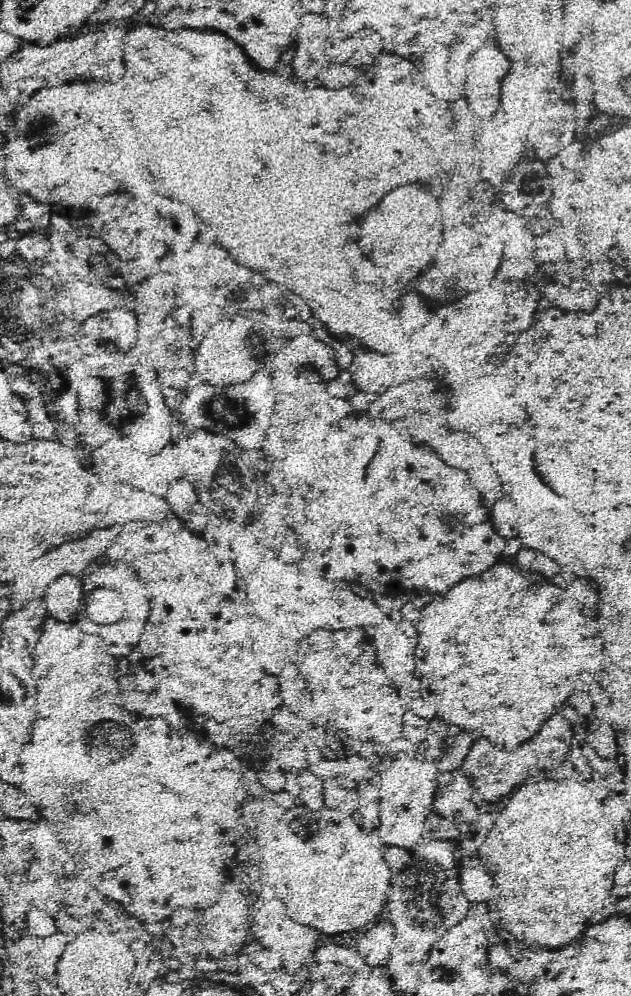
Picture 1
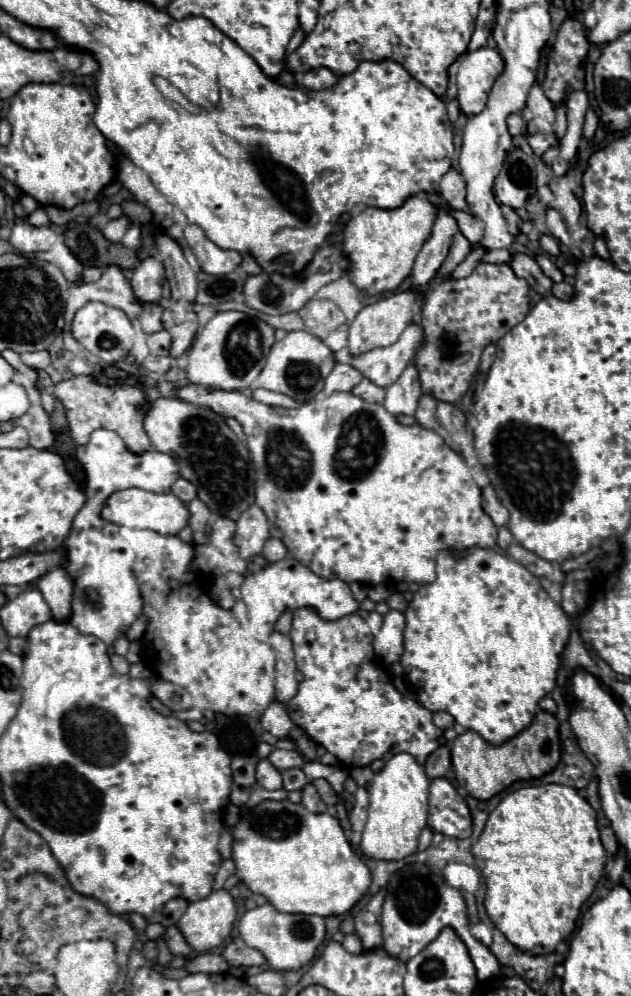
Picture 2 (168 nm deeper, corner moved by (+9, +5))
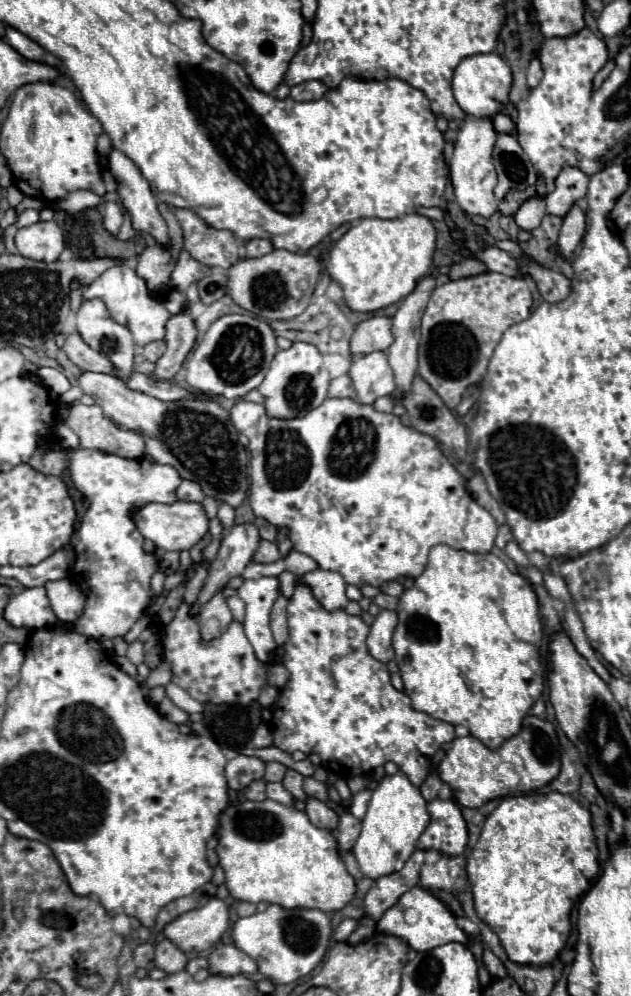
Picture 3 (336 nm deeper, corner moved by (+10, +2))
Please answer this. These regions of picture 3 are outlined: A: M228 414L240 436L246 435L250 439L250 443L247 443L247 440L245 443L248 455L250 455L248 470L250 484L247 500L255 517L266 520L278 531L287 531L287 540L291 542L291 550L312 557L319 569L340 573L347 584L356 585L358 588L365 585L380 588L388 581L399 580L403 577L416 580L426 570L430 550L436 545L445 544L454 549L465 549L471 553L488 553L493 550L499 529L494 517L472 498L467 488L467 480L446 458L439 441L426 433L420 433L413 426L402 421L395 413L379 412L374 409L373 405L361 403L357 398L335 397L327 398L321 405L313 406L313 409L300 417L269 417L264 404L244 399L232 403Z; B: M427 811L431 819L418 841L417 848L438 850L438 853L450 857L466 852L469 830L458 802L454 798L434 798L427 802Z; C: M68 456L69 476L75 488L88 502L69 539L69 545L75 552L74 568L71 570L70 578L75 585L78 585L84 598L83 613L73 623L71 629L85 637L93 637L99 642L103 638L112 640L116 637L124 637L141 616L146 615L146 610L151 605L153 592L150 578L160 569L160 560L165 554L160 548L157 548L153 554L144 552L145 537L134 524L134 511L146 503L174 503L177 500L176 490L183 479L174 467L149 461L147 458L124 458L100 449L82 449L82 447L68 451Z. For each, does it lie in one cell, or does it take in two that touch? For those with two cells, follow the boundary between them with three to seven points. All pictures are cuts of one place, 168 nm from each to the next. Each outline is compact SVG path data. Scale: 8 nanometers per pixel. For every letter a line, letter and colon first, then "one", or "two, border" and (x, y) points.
A: one
B: one
C: one

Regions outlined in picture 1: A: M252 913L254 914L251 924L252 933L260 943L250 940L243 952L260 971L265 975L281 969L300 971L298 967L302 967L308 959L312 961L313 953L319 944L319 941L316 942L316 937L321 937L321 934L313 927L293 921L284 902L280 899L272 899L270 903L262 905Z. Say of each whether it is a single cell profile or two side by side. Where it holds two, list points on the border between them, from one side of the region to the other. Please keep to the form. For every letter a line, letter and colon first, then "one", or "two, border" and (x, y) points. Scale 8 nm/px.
A: two, border (260, 943), (273, 950), (279, 956), (284, 968)

